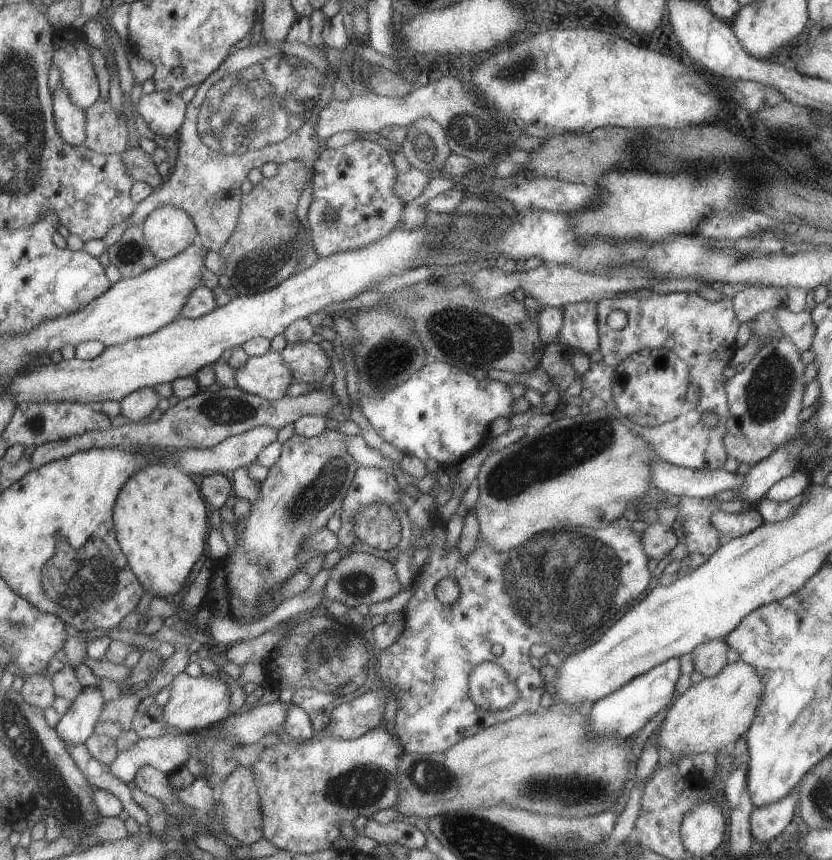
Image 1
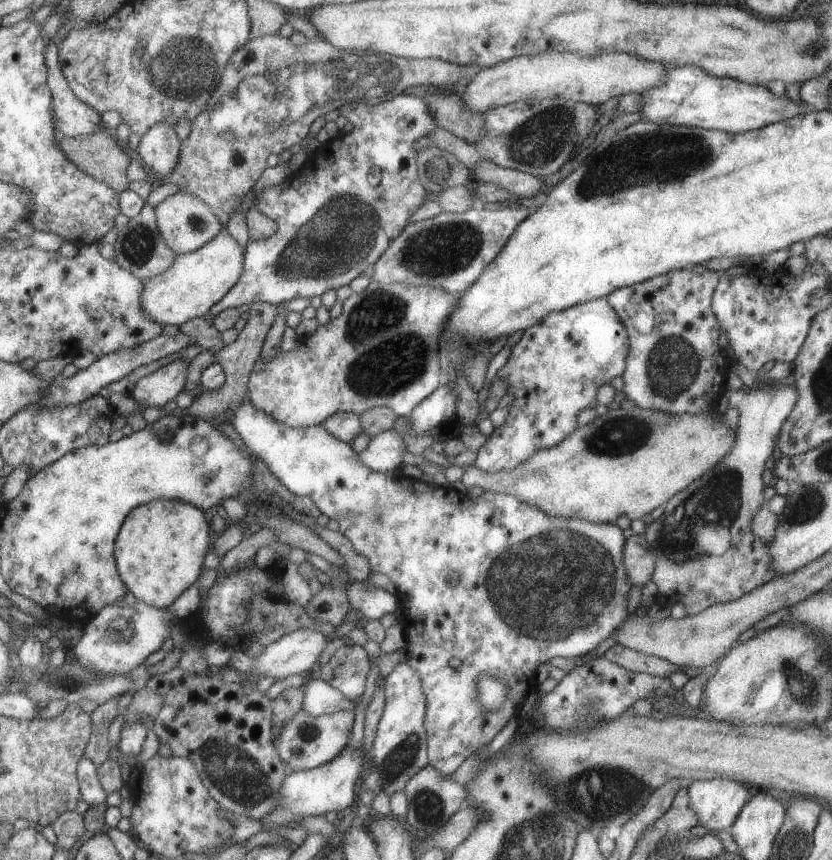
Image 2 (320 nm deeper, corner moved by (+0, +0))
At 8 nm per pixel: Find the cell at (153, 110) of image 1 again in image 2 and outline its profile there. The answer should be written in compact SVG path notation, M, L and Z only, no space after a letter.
M155 122L139 138L137 153L142 160L141 164L149 166L155 178L161 181L177 164L179 144L173 126L167 126L165 122Z

